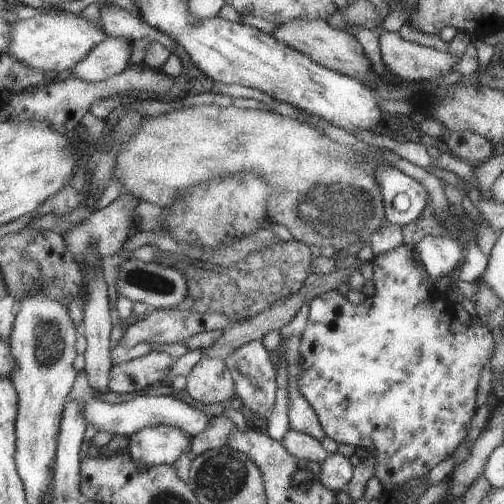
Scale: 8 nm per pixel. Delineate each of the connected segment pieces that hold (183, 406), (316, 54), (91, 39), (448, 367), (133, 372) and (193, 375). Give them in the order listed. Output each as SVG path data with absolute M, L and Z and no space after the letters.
M139 395L131 401L119 404L109 404L98 399L92 399L92 402L87 404L85 415L89 423L94 424L100 431L108 431L114 436L126 435L131 437L135 432L141 431L146 427L168 425L182 429L182 432L185 432L186 436L190 436L191 439L206 431L214 418L172 395Z
M290 19L281 25L274 26L273 36L282 44L289 45L294 50L308 55L316 64L330 70L344 73L346 76L358 77L367 85L377 74L372 70L371 60L364 52L364 46L354 36L334 28L328 21L318 19Z
M52 11L32 19L19 20L13 26L13 46L8 53L14 53L22 62L47 71L75 69L99 44L110 37L103 25L91 22L80 14Z
M400 245L394 250L385 253L378 253L372 259L373 282L375 291L372 296L365 298L364 302L354 305L343 296L338 289L323 292L311 300L309 308L309 321L305 331L301 336L299 346L300 356L299 379L297 387L307 398L310 406L317 414L323 430L327 436L333 438L337 443L352 444L352 446L362 447L375 456L375 473L386 491L402 487L412 479L420 479L442 462L447 456L452 455L458 446L467 437L470 430L470 422L476 411L476 391L482 367L491 359L494 350L494 338L491 330L486 324L478 327L465 325L458 320L455 310L446 302L444 291L439 291L430 284L431 278L427 268L419 265L411 253L412 247Z
M152 350L130 362L114 364L110 379L111 390L126 394L161 384L175 362L176 357L163 351Z
M204 356L187 375L185 389L201 403L222 403L236 398L234 381L225 360Z

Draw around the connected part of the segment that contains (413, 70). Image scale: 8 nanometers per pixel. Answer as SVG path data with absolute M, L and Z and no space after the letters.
M382 30L379 45L383 63L404 81L437 78L450 72L452 66L460 61L447 51L406 41L398 31Z

